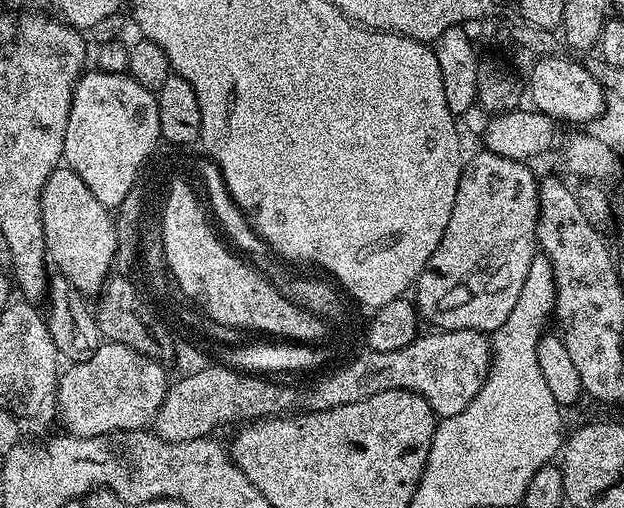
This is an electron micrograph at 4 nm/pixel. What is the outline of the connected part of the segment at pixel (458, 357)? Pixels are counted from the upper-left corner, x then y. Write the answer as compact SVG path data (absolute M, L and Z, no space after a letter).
M437 329L419 334L417 339L413 339L404 349L392 349L388 353L380 353L369 349L363 350L363 355L359 359L351 361L347 367L339 369L335 375L330 375L314 392L310 395L309 410L327 411L336 409L340 405L348 405L356 401L364 401L381 391L411 391L428 401L432 405L435 416L439 420L452 417L456 413L464 413L464 409L480 393L484 385L486 375L490 372L490 360L492 352L490 350L490 339L483 332L460 329L459 331L439 331Z

